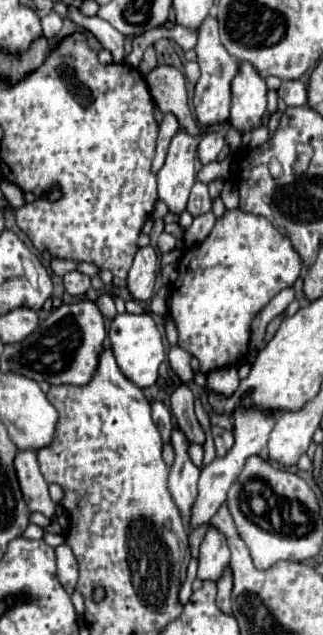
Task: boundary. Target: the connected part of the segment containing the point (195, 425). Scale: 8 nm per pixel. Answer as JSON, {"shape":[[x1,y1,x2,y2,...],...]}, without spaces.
{"shape":[[180,385,172,391,172,413,178,421,178,427,188,437,188,441,204,445,206,435,194,415,194,395,186,385]]}

